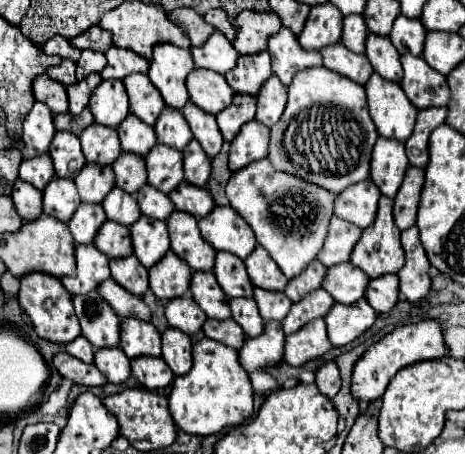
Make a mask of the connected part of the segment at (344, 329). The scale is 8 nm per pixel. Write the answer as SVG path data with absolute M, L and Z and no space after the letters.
M365 298L355 304L333 304L325 316L327 336L333 346L345 346L363 334L377 318L377 312L365 302Z

